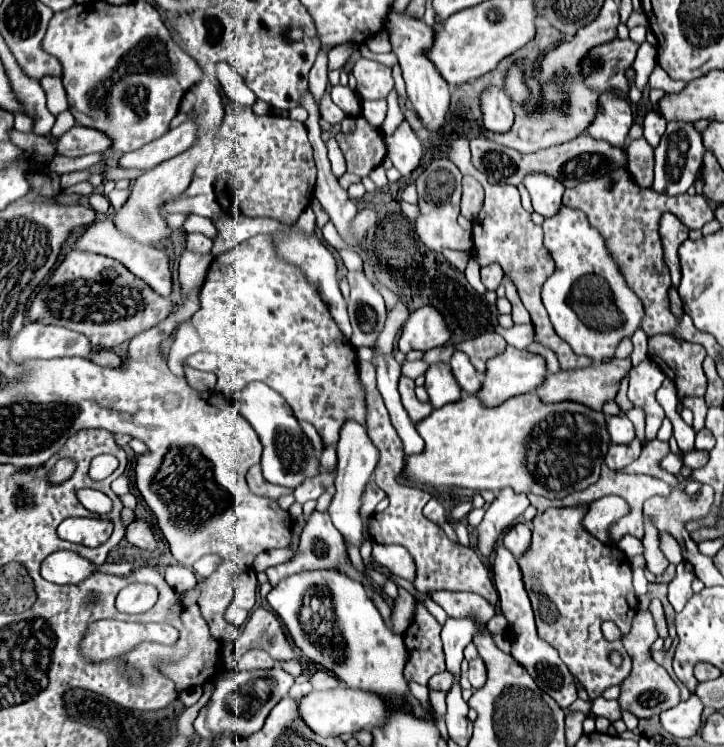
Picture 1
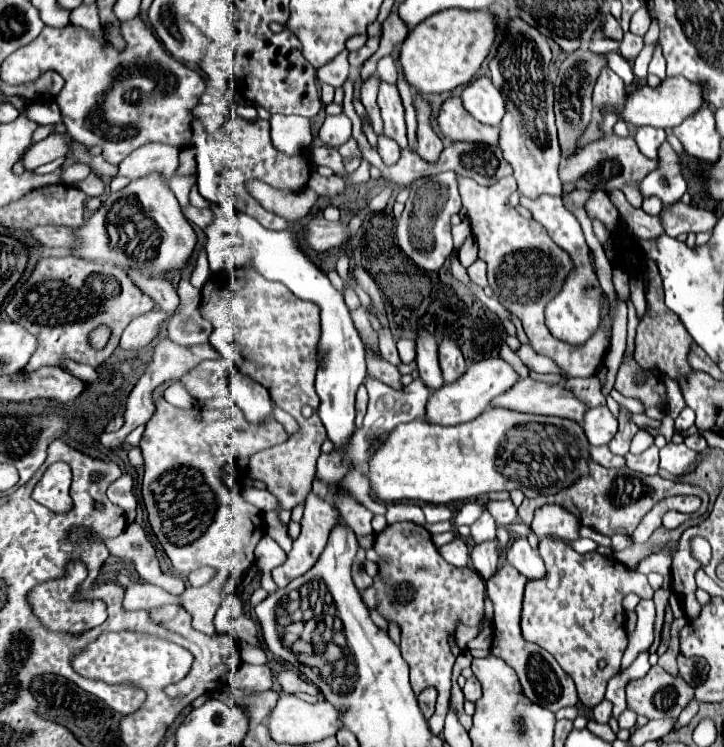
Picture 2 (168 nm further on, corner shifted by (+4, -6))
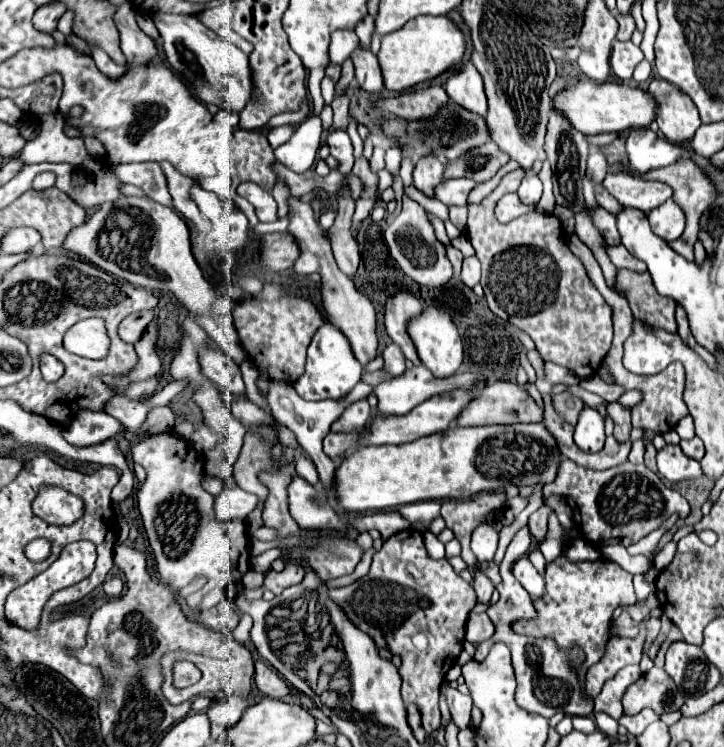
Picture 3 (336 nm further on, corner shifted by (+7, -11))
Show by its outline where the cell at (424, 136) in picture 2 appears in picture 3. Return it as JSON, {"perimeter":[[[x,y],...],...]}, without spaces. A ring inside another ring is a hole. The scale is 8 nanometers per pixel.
{"perimeter":[[[423,156],[413,170],[413,184],[427,196],[433,196],[433,188],[443,182],[445,164],[435,156]]]}

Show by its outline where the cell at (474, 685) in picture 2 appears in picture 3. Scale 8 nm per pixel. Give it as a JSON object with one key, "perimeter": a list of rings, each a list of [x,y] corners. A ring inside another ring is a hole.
{"perimeter":[[[445,686],[443,688],[443,694],[447,698],[447,704],[449,704],[449,710],[451,710],[451,718],[453,722],[463,730],[469,726],[469,720],[471,720],[471,708],[473,708],[473,700],[469,694],[461,694],[459,690],[451,688],[451,686]]]}

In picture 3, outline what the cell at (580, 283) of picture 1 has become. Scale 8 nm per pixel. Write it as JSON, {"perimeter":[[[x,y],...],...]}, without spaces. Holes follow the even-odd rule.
{"perimeter":[[[531,174],[523,178],[523,182],[521,182],[519,190],[517,190],[517,194],[519,194],[519,198],[521,198],[521,202],[523,202],[525,206],[537,204],[537,202],[541,200],[541,192],[543,192],[541,180],[539,180],[537,176],[531,176]]]}

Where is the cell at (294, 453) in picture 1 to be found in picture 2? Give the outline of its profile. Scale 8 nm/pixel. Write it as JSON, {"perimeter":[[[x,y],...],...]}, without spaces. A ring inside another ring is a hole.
{"perimeter":[[[230,365],[230,393],[236,405],[248,417],[248,421],[260,423],[264,421],[264,417],[272,415],[272,403],[268,391],[260,383],[242,375],[234,365]]]}

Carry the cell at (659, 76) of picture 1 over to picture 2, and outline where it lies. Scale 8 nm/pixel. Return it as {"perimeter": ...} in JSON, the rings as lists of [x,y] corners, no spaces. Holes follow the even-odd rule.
{"perimeter":[[[654,43],[654,55],[652,55],[652,61],[650,61],[650,73],[658,75],[660,79],[666,78],[666,61],[662,54],[660,43]]]}

